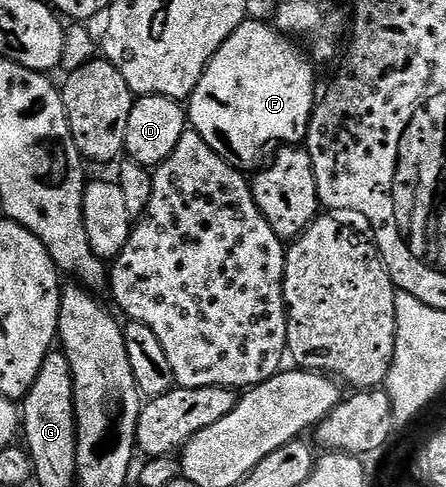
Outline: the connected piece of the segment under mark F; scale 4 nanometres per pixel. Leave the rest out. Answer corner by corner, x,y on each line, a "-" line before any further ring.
253,17
246,18
239,29
235,29
235,33
223,41
207,65
199,85
195,85
193,94
187,100
188,126
197,131
199,137
203,137
203,141
207,141
207,145
211,145
211,149
223,157
223,161
242,173
252,172
262,162
260,159
265,147
272,143
301,145
309,134
309,119
313,116
315,106
313,86
317,79
313,76
312,65
305,60
299,48
293,47
293,43
294,40
278,31
276,26
269,24
268,27
265,23
256,23

